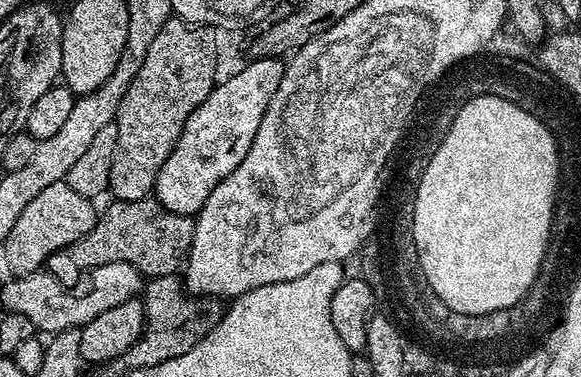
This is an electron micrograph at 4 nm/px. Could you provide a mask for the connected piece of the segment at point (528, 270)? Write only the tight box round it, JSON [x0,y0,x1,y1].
[413,98,555,313]

